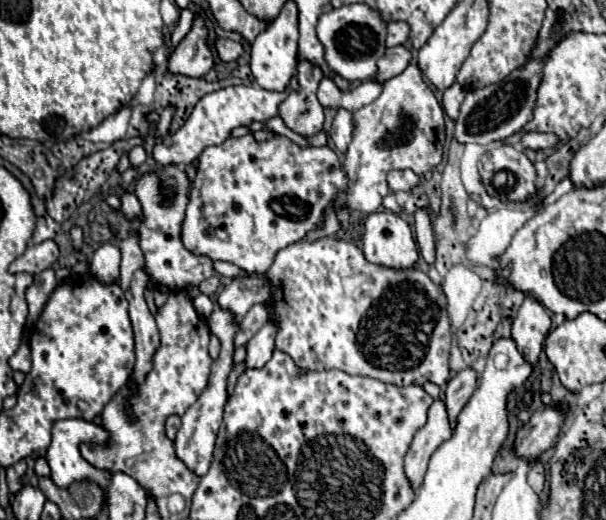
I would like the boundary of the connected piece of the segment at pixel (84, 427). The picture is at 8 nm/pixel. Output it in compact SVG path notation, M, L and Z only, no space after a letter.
M57 420L53 424L53 442L47 450L47 462L51 466L51 480L59 486L59 488L67 488L71 482L75 480L93 480L97 482L101 488L105 488L111 480L109 472L97 470L93 468L81 454L79 454L79 444L81 442L91 442L91 444L105 444L109 438L109 432L103 426L97 426L93 422L87 420Z

